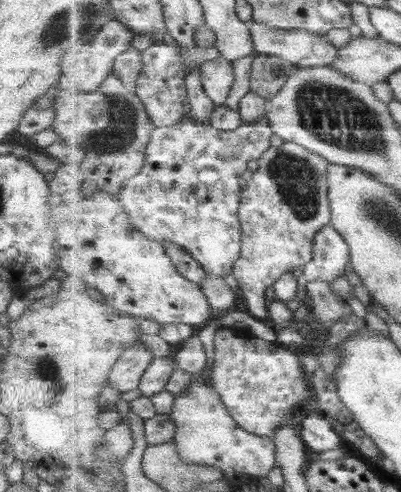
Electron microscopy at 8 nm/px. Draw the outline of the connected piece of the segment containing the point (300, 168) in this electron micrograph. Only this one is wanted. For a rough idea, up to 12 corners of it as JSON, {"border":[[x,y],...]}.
{"border":[[288,141],[258,159],[232,274],[266,323],[268,287],[312,261],[331,162]]}

